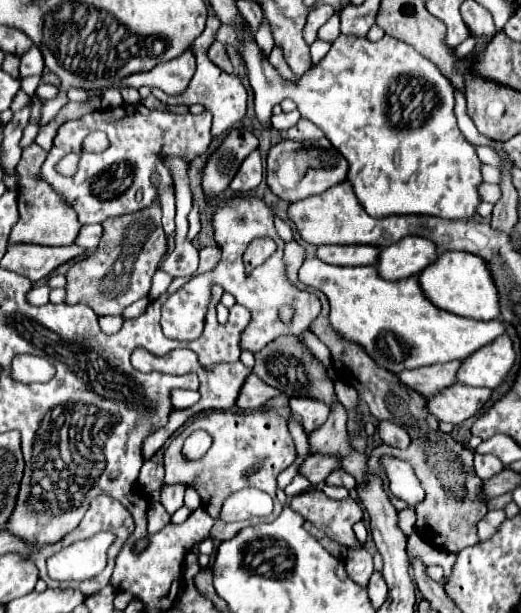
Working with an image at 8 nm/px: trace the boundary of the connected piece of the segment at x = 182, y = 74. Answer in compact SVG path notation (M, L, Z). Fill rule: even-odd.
M188 48L182 56L172 58L168 62L152 68L150 72L140 72L140 74L128 76L126 80L122 80L118 84L118 88L120 86L134 86L134 88L156 86L156 88L164 90L166 94L180 94L188 86L195 70L195 57L192 54L192 48Z

